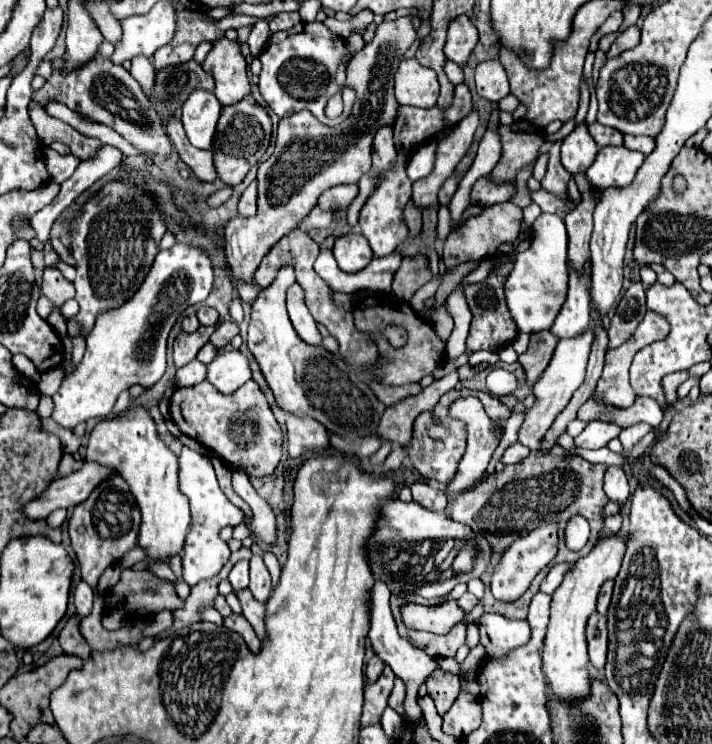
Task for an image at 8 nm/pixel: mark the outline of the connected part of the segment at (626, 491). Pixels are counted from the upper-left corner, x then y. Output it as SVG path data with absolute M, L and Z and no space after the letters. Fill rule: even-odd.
M610 466L604 476L604 492L610 502L616 502L618 506L624 506L630 498L630 486L628 476L622 466Z

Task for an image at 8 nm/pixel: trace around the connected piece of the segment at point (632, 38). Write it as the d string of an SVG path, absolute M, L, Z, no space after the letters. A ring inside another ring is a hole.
M630 26L630 28L622 30L622 32L618 34L616 42L614 42L614 44L610 46L610 50L606 52L606 58L614 58L614 56L622 54L624 50L634 48L634 46L638 44L638 40L640 40L640 28L638 28L638 26Z

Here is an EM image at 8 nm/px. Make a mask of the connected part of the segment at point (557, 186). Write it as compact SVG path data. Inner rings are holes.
M560 140L554 142L548 150L550 158L548 158L548 172L542 180L542 188L546 188L548 192L556 194L556 196L566 196L566 184L572 178L572 174L562 166L560 162Z

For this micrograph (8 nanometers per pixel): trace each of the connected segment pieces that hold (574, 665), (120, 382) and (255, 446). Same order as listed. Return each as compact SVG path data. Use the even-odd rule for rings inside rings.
M620 536L602 538L596 542L592 552L580 558L562 582L562 586L552 594L552 614L550 626L542 648L542 670L550 682L552 694L562 702L578 702L590 696L590 672L588 672L588 650L586 650L586 620L596 610L596 596L600 584L616 578L626 552L626 540Z
M174 244L158 252L142 288L122 306L110 312L100 312L96 326L86 336L86 352L76 370L64 378L54 396L52 418L64 426L74 428L90 418L108 416L120 392L134 384L150 388L166 372L166 340L176 324L180 310L196 302L204 302L212 290L214 270L210 258L196 246Z
M208 380L190 388L176 388L170 398L170 416L182 434L204 444L228 466L242 468L250 478L274 474L282 460L282 430L254 380L232 394L220 394Z

